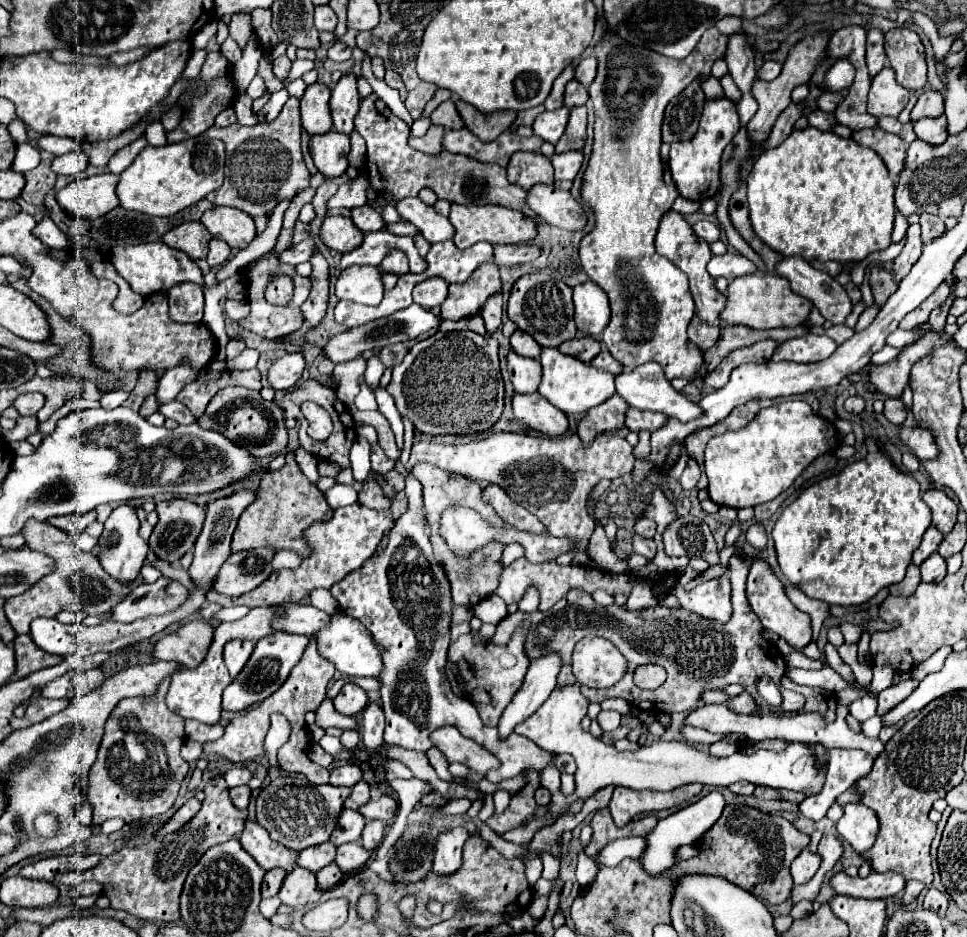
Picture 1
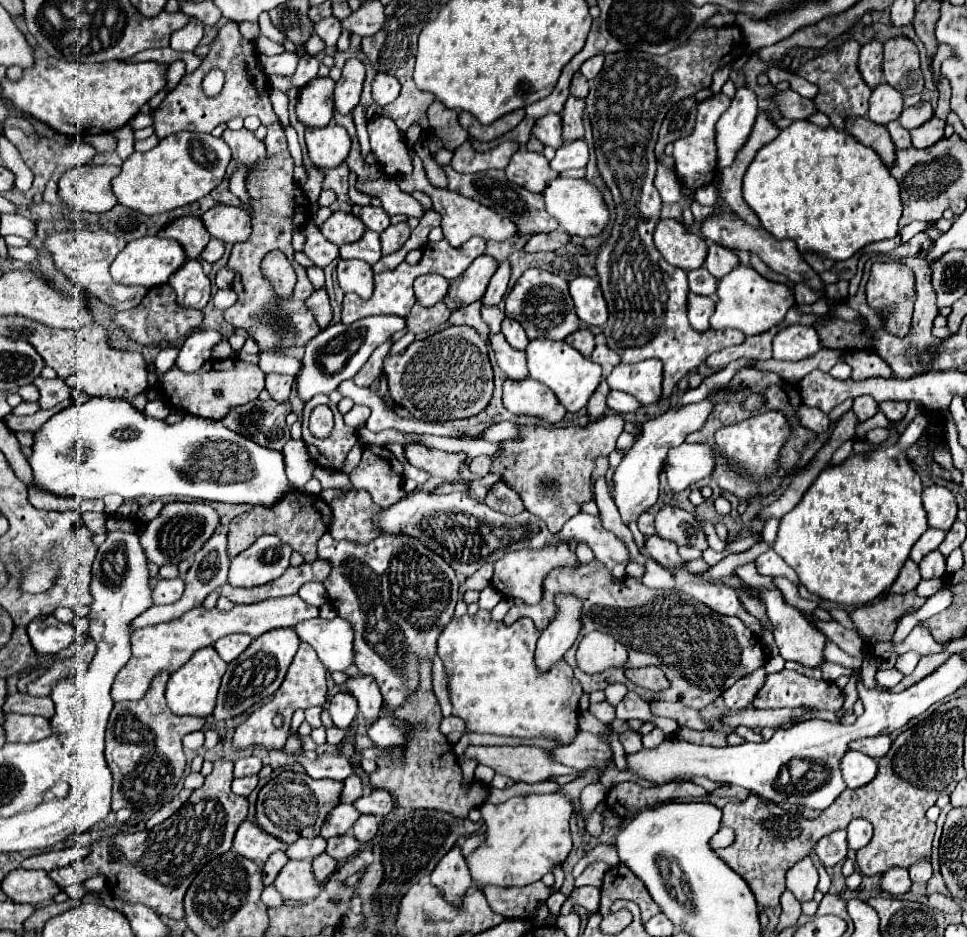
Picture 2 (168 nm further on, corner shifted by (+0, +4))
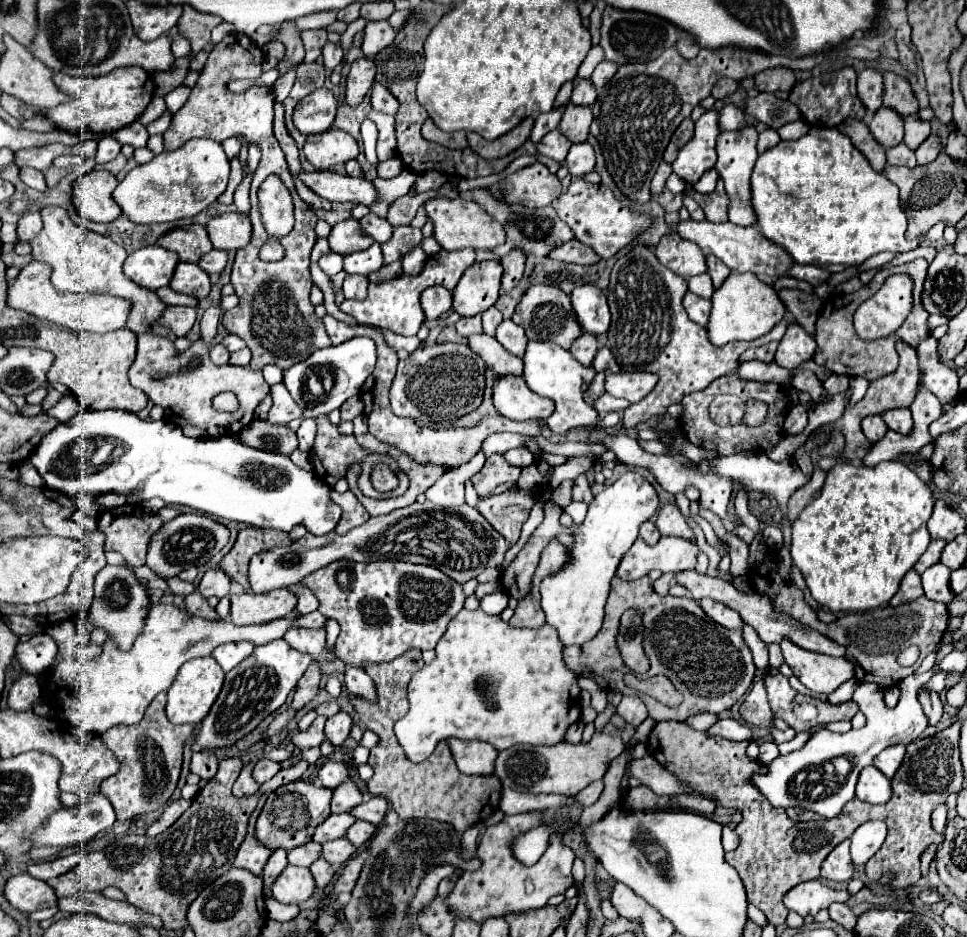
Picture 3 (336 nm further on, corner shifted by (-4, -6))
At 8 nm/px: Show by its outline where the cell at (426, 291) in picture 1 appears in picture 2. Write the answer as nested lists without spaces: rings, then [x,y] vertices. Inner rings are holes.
[[[425,274],[415,280],[415,296],[421,306],[435,306],[437,302],[443,300],[445,292],[449,288],[449,282],[443,280],[443,276],[435,274]]]

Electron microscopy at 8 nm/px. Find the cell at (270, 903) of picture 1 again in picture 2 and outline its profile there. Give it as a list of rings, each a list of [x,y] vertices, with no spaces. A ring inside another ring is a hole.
[[[265,886],[265,888],[263,888],[261,900],[263,900],[267,906],[281,906],[281,904],[283,904],[283,898],[279,896],[279,892],[277,892],[273,886]]]

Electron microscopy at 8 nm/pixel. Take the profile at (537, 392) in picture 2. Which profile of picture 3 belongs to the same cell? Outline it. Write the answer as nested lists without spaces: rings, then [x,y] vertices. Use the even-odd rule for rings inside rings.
[[[501,376],[493,388],[495,408],[511,420],[547,420],[555,404],[527,388],[519,376]]]

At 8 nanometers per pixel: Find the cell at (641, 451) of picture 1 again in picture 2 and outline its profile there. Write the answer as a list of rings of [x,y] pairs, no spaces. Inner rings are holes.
[[[735,266],[727,276],[723,276],[717,284],[717,304],[715,312],[711,316],[711,328],[737,328],[745,336],[767,332],[769,328],[777,326],[787,310],[795,304],[793,292],[785,284],[775,284],[763,278],[759,272],[755,272],[751,266]]]

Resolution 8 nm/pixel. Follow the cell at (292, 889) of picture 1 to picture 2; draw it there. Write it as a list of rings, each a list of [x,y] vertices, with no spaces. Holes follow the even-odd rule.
[[[289,860],[277,874],[273,886],[285,900],[299,902],[311,902],[321,892],[321,886],[313,876],[311,862],[307,860]]]

